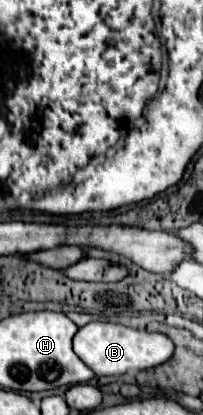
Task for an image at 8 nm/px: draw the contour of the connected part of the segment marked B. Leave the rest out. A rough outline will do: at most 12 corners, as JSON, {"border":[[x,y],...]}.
{"border":[[90,322],[74,352],[96,376],[160,366],[164,334]]}

